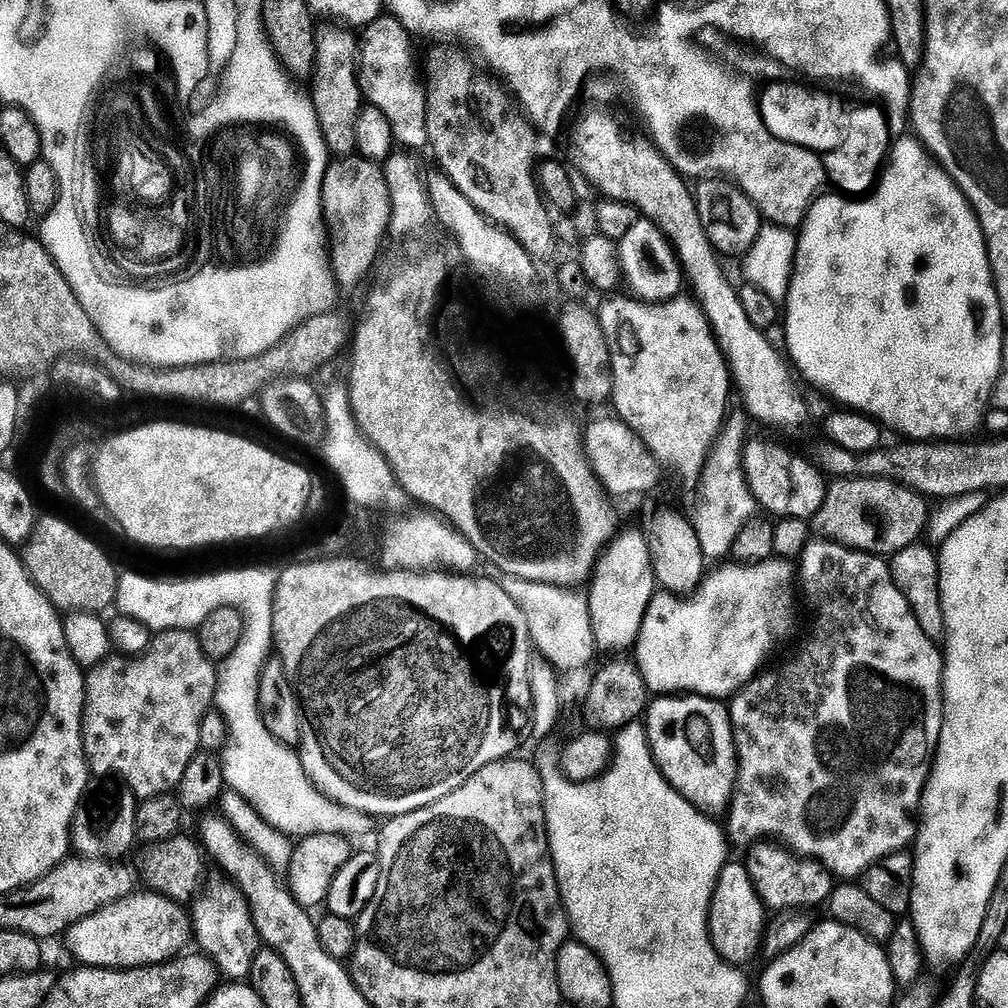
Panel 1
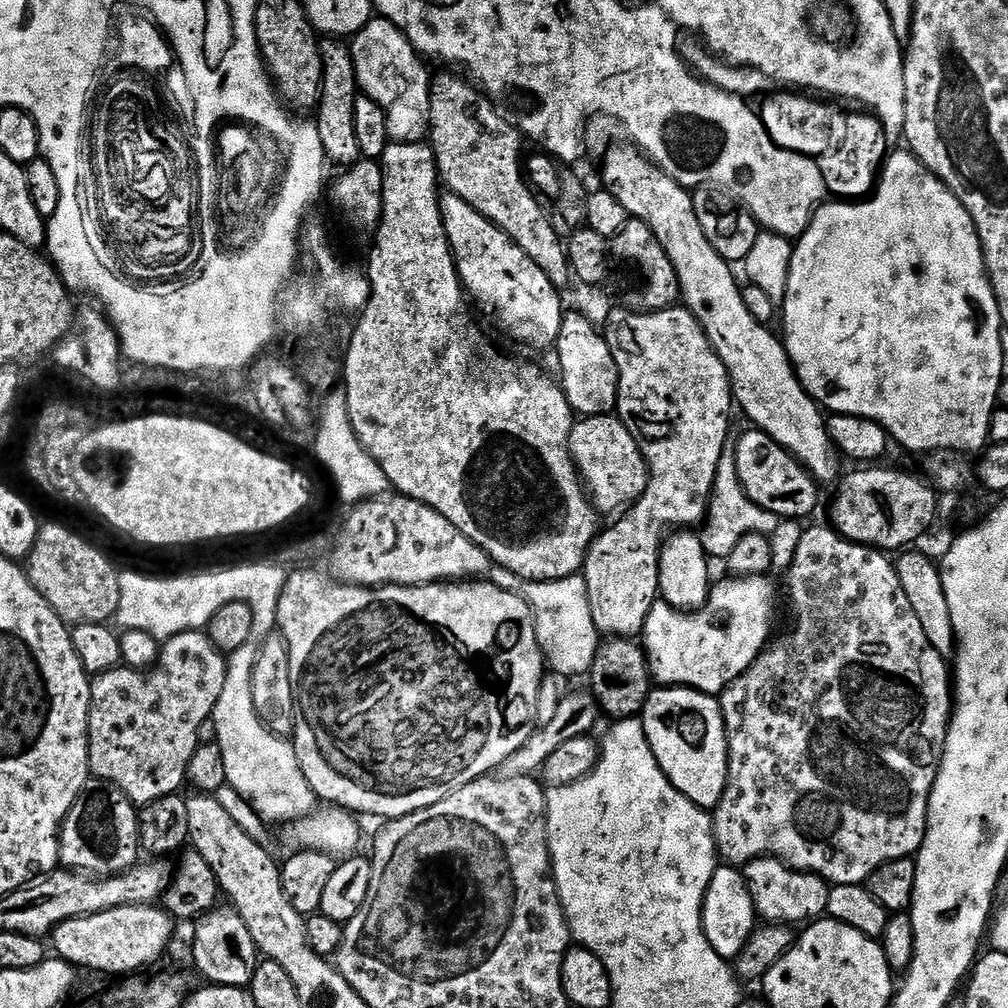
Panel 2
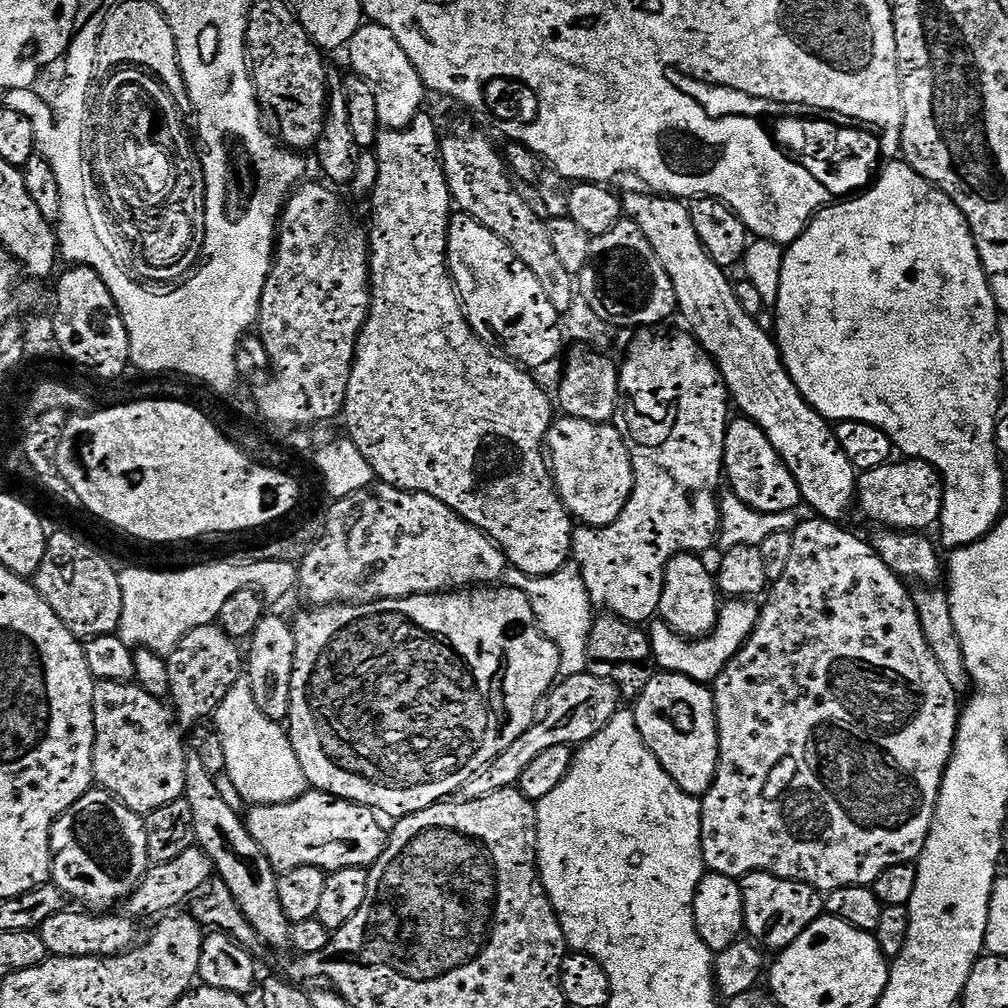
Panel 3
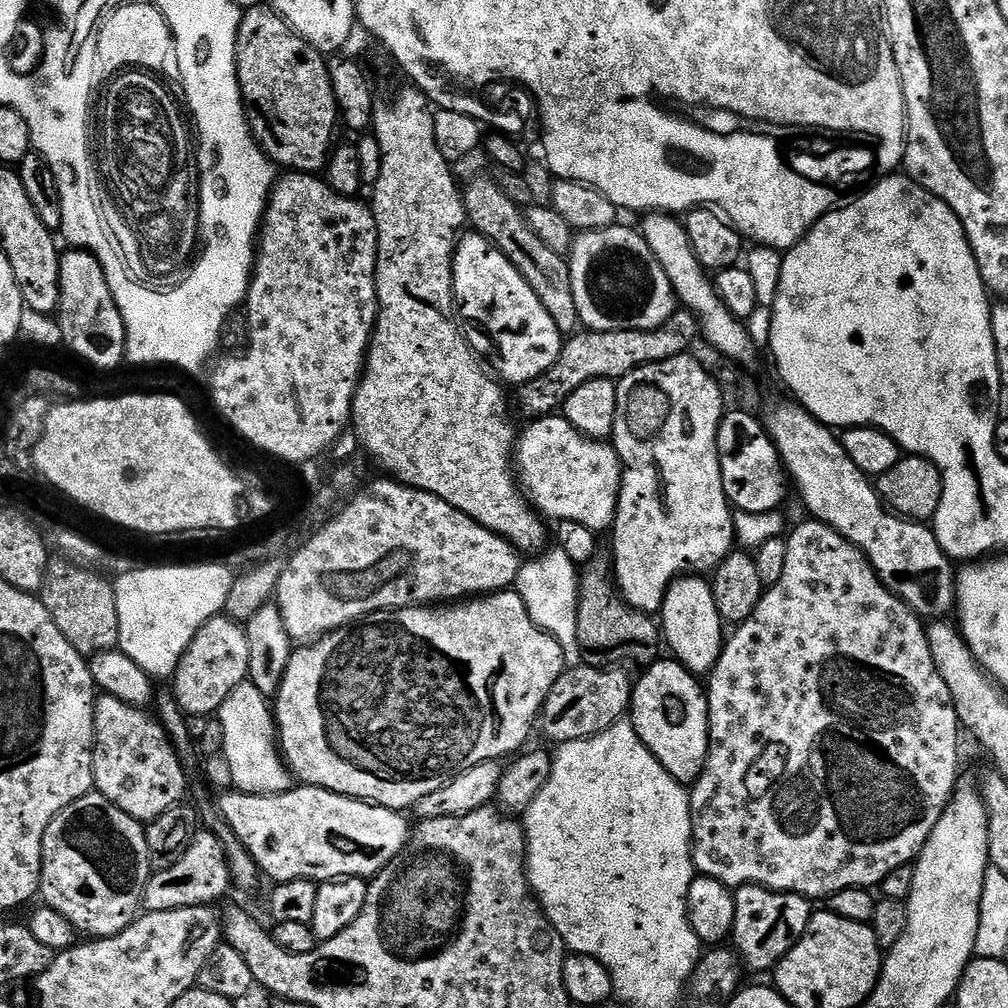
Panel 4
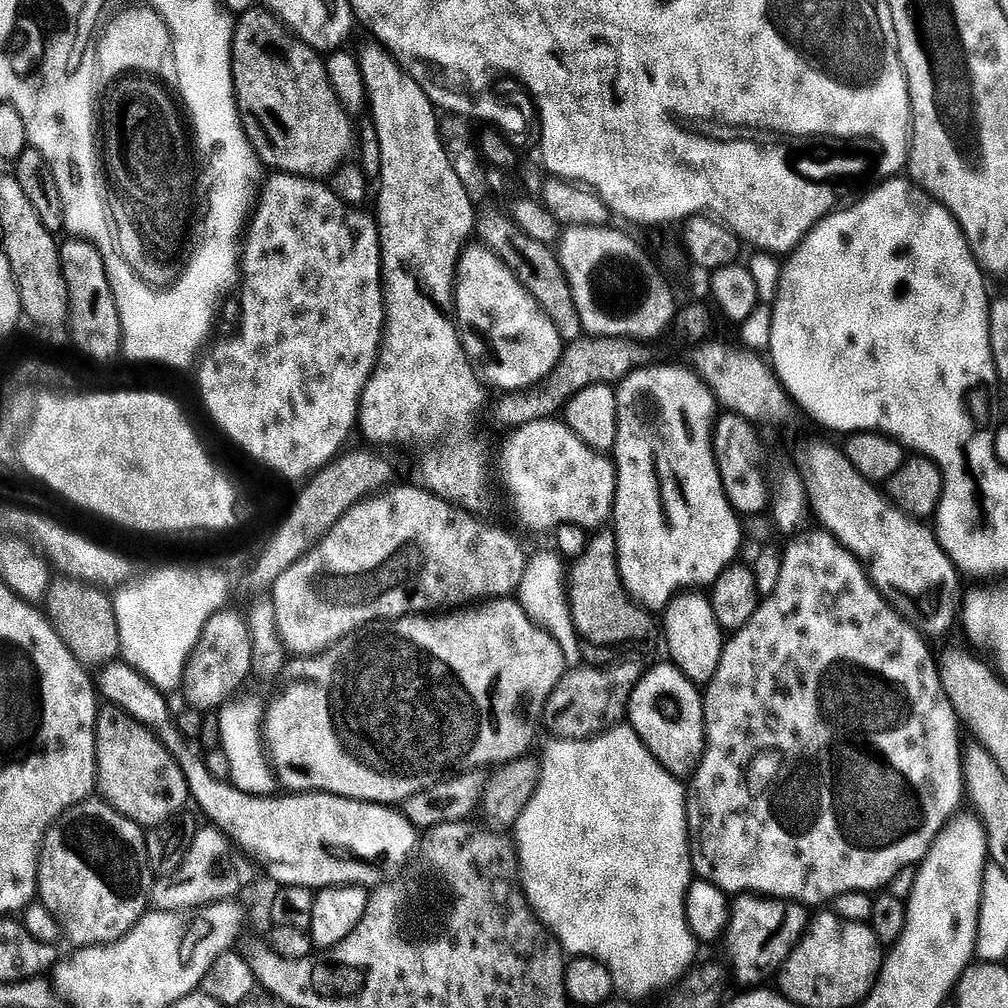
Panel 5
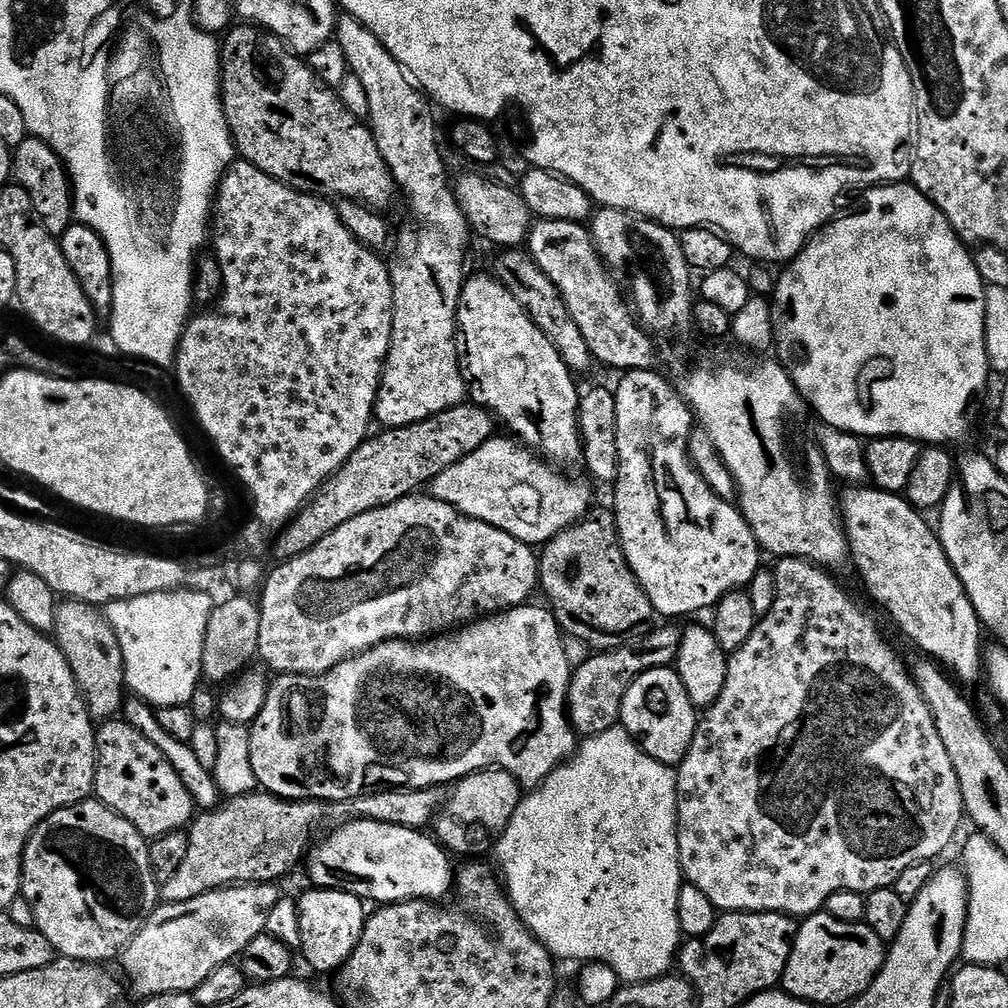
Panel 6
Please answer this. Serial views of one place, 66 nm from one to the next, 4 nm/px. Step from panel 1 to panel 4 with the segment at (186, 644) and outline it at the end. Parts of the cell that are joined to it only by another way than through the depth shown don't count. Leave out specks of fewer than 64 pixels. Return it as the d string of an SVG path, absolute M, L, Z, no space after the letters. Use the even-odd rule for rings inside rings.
M229 616L210 618L198 630L190 646L176 665L174 695L189 717L211 717L219 713L222 702L230 698L232 691L248 680L250 666L250 642L245 625L237 624ZM97 695L94 714L96 744L92 748L95 791L110 798L118 810L126 810L130 818L141 822L158 818L185 799L184 768L180 765L180 756L172 749L163 723L155 715L148 714L145 709L113 696Z

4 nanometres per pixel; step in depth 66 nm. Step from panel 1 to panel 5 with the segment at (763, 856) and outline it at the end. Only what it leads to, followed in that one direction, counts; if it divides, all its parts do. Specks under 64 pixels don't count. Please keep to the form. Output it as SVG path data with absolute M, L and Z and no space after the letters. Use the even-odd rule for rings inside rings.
M740 894L731 901L728 914L728 928L722 937L724 944L724 956L732 967L732 976L741 984L741 989L756 990L768 979L775 977L783 968L784 963L790 958L793 950L800 945L800 939L804 937L810 923L809 909L803 904L795 904L792 900L773 900L770 896L759 894Z

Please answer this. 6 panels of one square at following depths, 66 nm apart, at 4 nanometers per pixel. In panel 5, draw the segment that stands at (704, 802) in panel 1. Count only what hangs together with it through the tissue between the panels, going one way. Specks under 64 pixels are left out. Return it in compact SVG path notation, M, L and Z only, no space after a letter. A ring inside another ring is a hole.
M663 663L645 671L629 698L626 720L667 772L688 778L704 755L704 698L701 689L691 684L675 664Z

